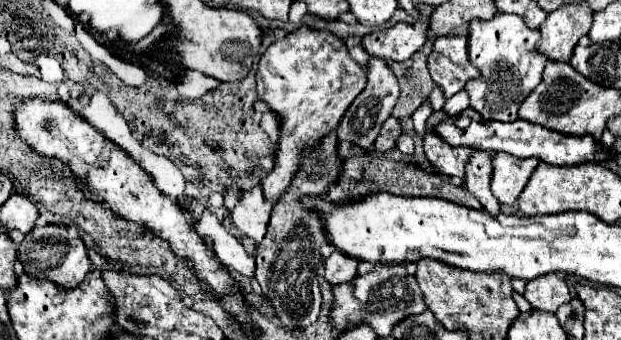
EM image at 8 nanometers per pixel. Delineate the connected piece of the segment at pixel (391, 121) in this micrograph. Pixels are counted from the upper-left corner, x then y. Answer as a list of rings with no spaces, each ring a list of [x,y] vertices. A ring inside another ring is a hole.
[[[393,116],[387,118],[387,122],[381,126],[381,132],[379,136],[375,138],[375,150],[377,152],[389,152],[395,148],[395,142],[397,138],[403,134],[403,128],[401,128],[401,122],[395,120]]]

